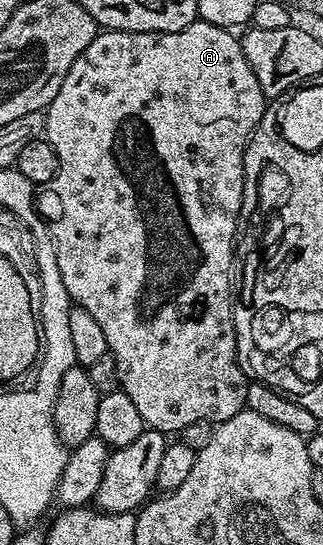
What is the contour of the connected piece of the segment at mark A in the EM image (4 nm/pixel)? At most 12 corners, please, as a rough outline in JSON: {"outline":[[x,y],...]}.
{"outline":[[102,30],[36,198],[167,436],[246,404],[242,43]]}

